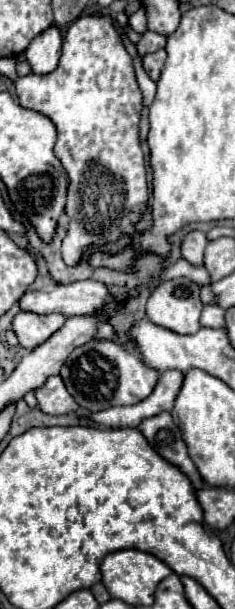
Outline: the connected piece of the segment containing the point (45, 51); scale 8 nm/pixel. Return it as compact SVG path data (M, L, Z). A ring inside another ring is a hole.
M51 24L47 30L43 30L25 50L25 56L31 64L31 72L47 74L55 70L61 56L61 44L63 36L57 24Z

